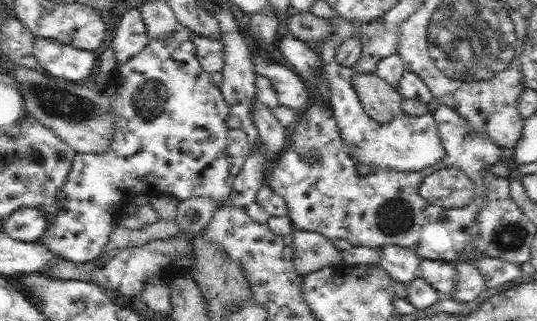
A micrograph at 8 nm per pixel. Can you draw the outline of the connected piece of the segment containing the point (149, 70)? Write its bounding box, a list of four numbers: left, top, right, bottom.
[39,26,234,263]

